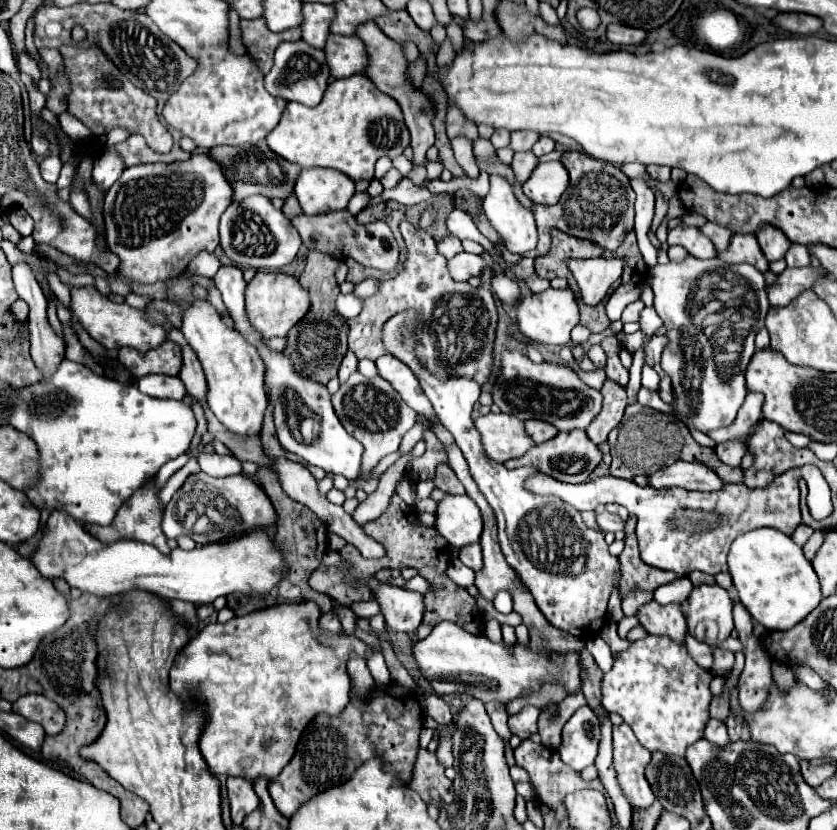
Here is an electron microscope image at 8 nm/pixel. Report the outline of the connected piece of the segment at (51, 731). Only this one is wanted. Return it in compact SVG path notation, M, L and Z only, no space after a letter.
M27 693L27 695L19 697L13 703L13 711L23 715L29 721L35 721L35 723L43 725L47 735L57 735L65 727L63 709L55 701L51 701L51 699L43 697L43 695Z

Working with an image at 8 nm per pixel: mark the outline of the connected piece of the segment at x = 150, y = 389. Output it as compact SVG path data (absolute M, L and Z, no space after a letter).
M145 375L137 379L137 387L141 393L159 399L183 399L187 393L183 381L171 375Z

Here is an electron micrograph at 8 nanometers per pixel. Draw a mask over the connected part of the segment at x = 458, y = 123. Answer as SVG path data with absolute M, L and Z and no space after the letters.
M449 101L449 107L447 107L447 115L445 115L445 127L447 127L447 137L453 139L455 135L463 133L467 135L471 141L477 137L477 125L475 123L467 123L463 119L463 113L459 111L459 107L455 107L455 103Z

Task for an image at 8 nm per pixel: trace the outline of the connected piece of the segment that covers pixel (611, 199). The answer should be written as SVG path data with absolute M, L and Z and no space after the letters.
M565 151L561 157L563 165L571 169L571 185L561 195L559 203L553 207L535 205L535 221L539 229L539 245L535 251L524 253L522 257L537 258L545 255L551 245L551 229L559 229L567 235L587 239L603 249L615 251L627 231L633 229L633 201L635 193L629 185L629 177L615 165L591 159L581 151Z

